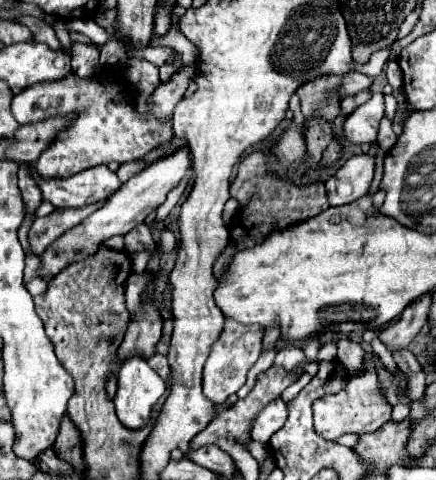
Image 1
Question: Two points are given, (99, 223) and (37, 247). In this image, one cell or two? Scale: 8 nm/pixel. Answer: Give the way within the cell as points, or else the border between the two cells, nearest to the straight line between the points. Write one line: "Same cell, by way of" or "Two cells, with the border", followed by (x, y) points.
Two cells, with the border (40, 256), (61, 235), (80, 225), (85, 219), (93, 216), (95, 211), (104, 207), (107, 199)

